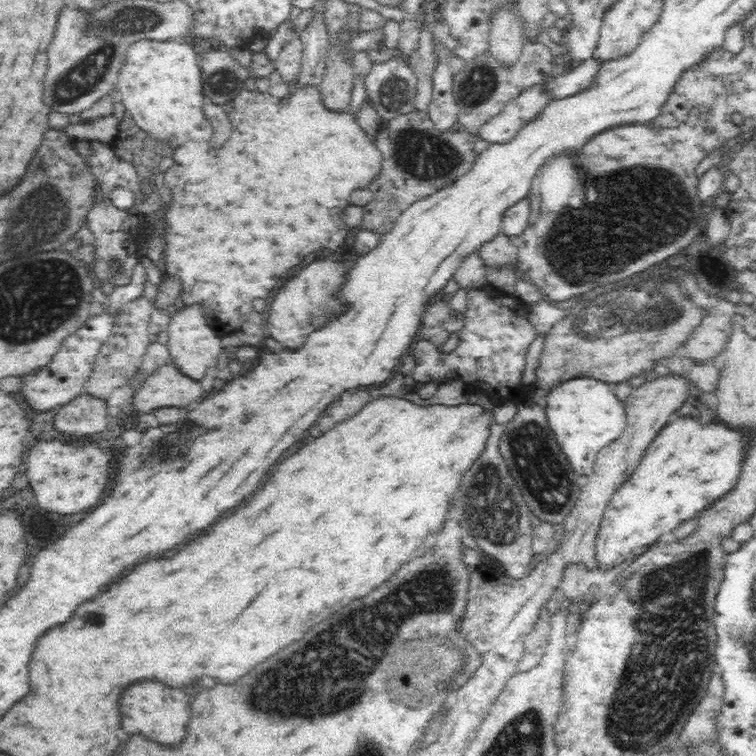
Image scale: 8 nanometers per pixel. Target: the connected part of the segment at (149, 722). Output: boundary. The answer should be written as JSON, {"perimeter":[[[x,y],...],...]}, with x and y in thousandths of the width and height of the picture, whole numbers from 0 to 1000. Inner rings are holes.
{"perimeter":[[[204,897],[167,905],[156,918],[153,931],[159,942],[159,960],[167,968],[190,963],[190,968],[196,968],[196,974],[206,974],[206,979],[233,979],[233,974],[238,974],[238,963],[243,963],[243,952],[249,952],[246,918],[233,907],[222,907],[220,902]]]}

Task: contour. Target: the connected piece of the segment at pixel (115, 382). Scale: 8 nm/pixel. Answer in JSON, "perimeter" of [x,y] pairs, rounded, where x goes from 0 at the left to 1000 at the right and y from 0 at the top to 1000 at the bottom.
{"perimeter":[[[189,392],[177,394],[160,406],[153,417],[152,439],[143,447],[143,455],[136,455],[132,468],[127,472],[127,484],[112,508],[112,521],[122,521],[140,530],[151,513],[167,513],[169,500],[164,497],[164,492],[181,493],[188,472],[200,455],[196,447],[196,426],[201,410],[202,403]]]}

